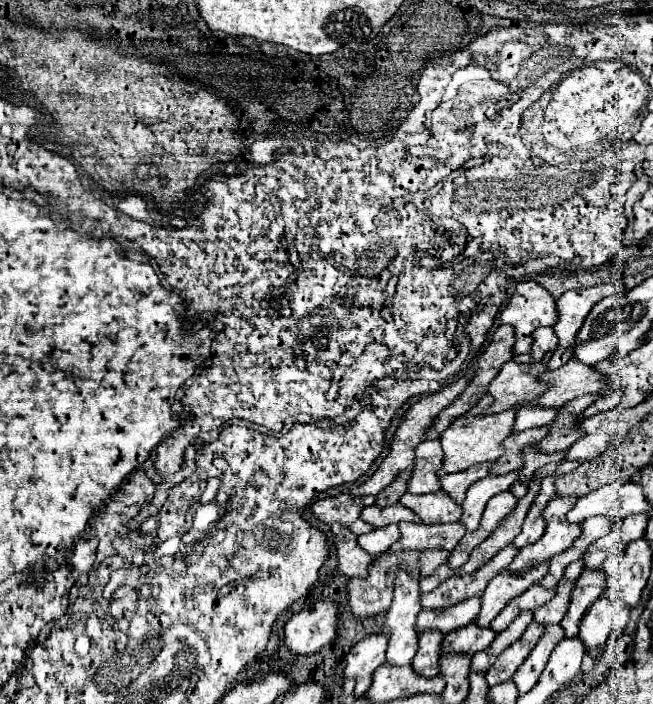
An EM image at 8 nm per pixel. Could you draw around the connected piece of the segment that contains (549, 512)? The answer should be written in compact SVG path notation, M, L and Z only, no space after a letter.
M573 497L549 501L549 505L543 511L546 521L545 535L537 543L519 549L519 555L507 565L507 571L525 573L545 561L551 561L557 553L563 553L567 551L567 547L573 545L573 541L581 535L581 525L569 525L565 519L573 503Z

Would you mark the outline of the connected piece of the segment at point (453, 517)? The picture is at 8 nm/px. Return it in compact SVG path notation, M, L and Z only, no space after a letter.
M435 491L427 495L411 495L405 493L401 497L401 505L407 505L413 513L421 517L423 523L455 523L461 515L461 507L445 493L445 491Z

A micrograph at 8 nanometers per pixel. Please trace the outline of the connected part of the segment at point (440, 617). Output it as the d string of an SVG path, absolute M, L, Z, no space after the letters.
M473 597L463 603L457 603L455 607L447 607L443 611L421 611L419 619L415 621L415 629L419 633L443 631L443 635L447 635L463 625L469 625L477 617L479 607L481 607L481 599Z

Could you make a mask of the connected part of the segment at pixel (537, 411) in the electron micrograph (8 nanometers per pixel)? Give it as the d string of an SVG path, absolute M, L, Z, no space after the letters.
M531 407L531 409L523 409L517 411L515 415L515 427L513 431L525 431L531 427L543 427L547 423L551 423L557 415L557 409L543 409L543 407Z

